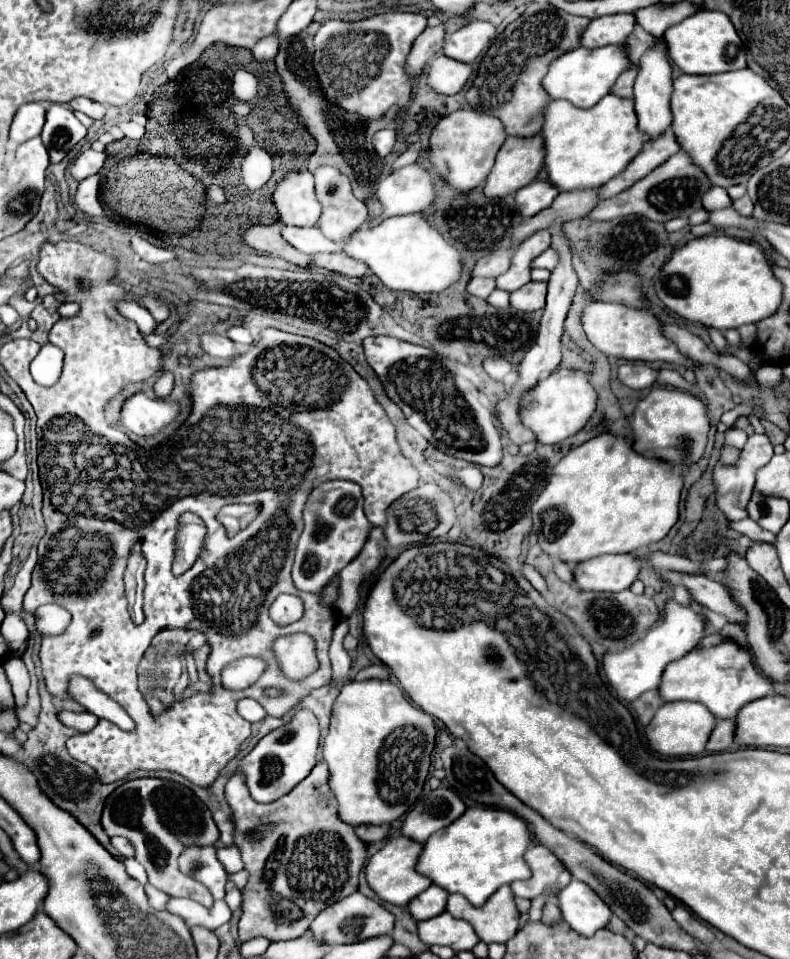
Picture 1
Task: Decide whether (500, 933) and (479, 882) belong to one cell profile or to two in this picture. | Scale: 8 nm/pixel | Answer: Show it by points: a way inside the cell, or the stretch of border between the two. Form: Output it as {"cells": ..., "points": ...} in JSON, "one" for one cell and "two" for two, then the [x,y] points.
{"cells":"two","points":[[454,894],[464,895],[472,905],[481,907],[486,904],[486,901],[489,901],[489,898],[494,893],[498,892],[498,889],[510,884]]}

